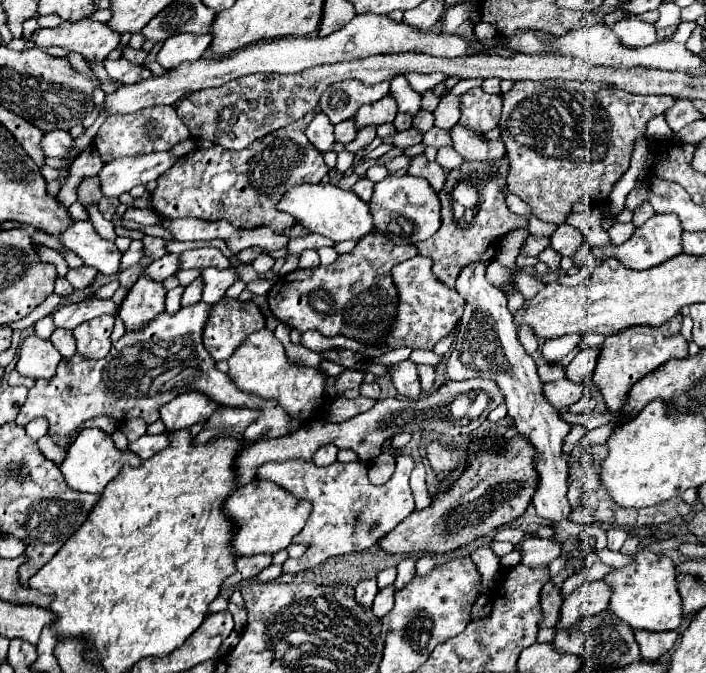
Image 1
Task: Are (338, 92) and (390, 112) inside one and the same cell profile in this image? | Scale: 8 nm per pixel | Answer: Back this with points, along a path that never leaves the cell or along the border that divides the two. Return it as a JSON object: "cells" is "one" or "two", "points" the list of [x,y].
{"cells":"two","points":[[354,119],[361,107],[376,103],[390,93]]}

